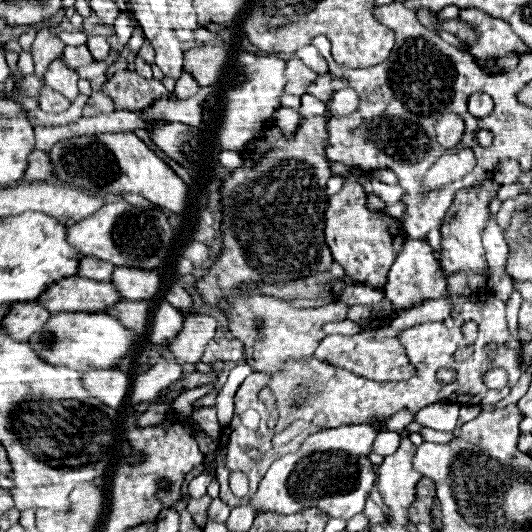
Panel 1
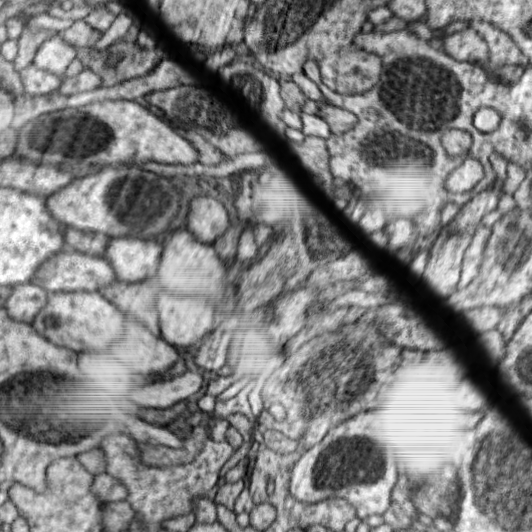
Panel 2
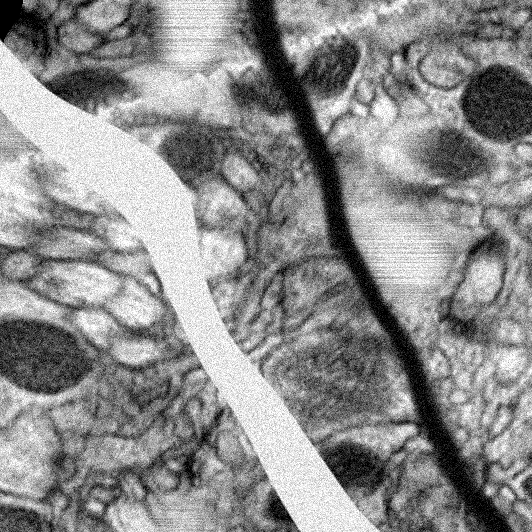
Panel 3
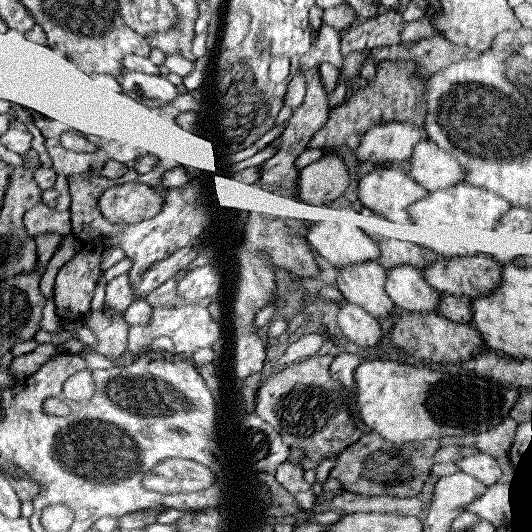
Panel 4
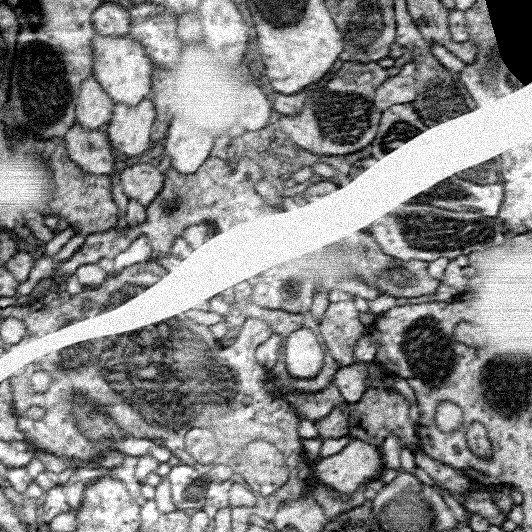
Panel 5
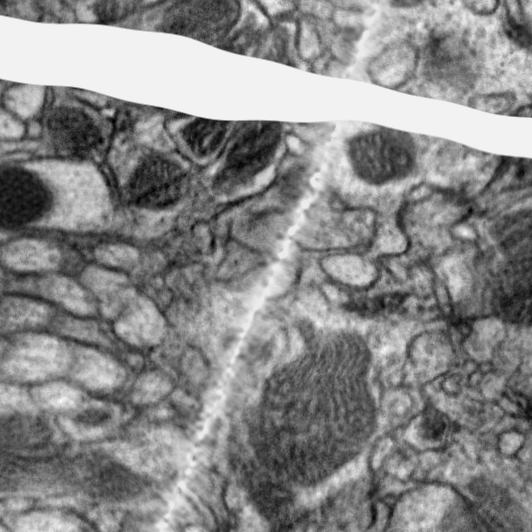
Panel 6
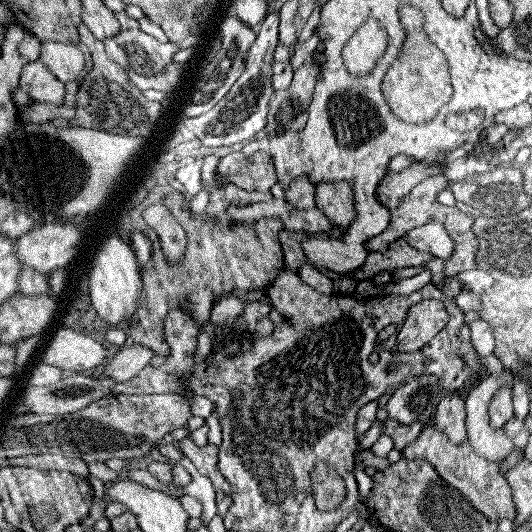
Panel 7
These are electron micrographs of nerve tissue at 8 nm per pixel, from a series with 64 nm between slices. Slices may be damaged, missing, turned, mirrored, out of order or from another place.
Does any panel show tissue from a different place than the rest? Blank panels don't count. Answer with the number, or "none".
none

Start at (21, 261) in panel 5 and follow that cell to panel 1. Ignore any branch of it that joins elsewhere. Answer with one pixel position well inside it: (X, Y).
(199, 507)

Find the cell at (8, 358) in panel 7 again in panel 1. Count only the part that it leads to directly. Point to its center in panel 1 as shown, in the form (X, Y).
(23, 320)

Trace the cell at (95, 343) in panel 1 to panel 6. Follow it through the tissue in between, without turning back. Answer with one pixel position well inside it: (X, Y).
(36, 356)

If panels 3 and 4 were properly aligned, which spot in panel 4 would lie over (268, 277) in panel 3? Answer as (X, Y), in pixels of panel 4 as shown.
(252, 226)

